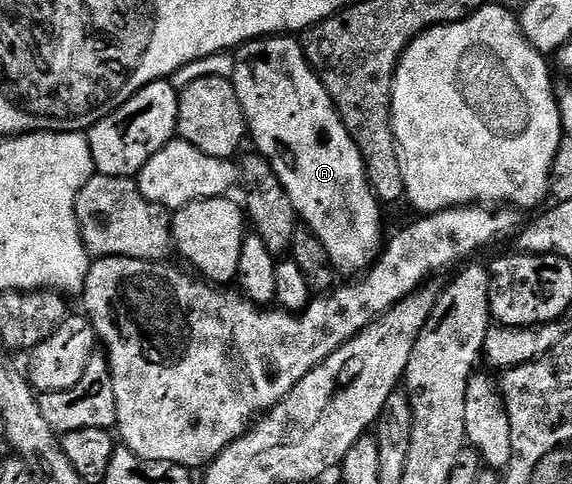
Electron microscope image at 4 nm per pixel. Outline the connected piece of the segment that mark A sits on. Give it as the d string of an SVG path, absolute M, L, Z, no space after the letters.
M272 36L257 38L238 47L233 81L237 100L241 100L247 117L250 141L255 141L254 149L269 160L289 200L293 200L293 208L302 225L325 244L325 252L329 252L329 260L340 275L359 276L370 270L385 246L384 207L367 178L367 169L353 136L349 136L322 80L307 63L302 41L295 36Z

